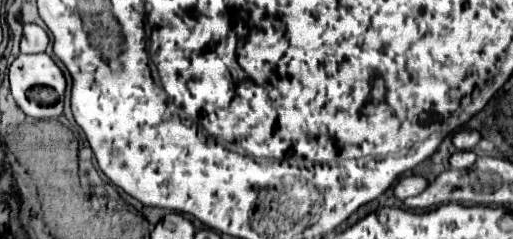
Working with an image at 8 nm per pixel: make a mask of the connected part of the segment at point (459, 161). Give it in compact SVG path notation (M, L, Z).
M455 152L455 154L449 158L451 168L455 168L455 170L465 170L465 168L469 168L471 164L475 164L475 160L477 160L475 152Z

